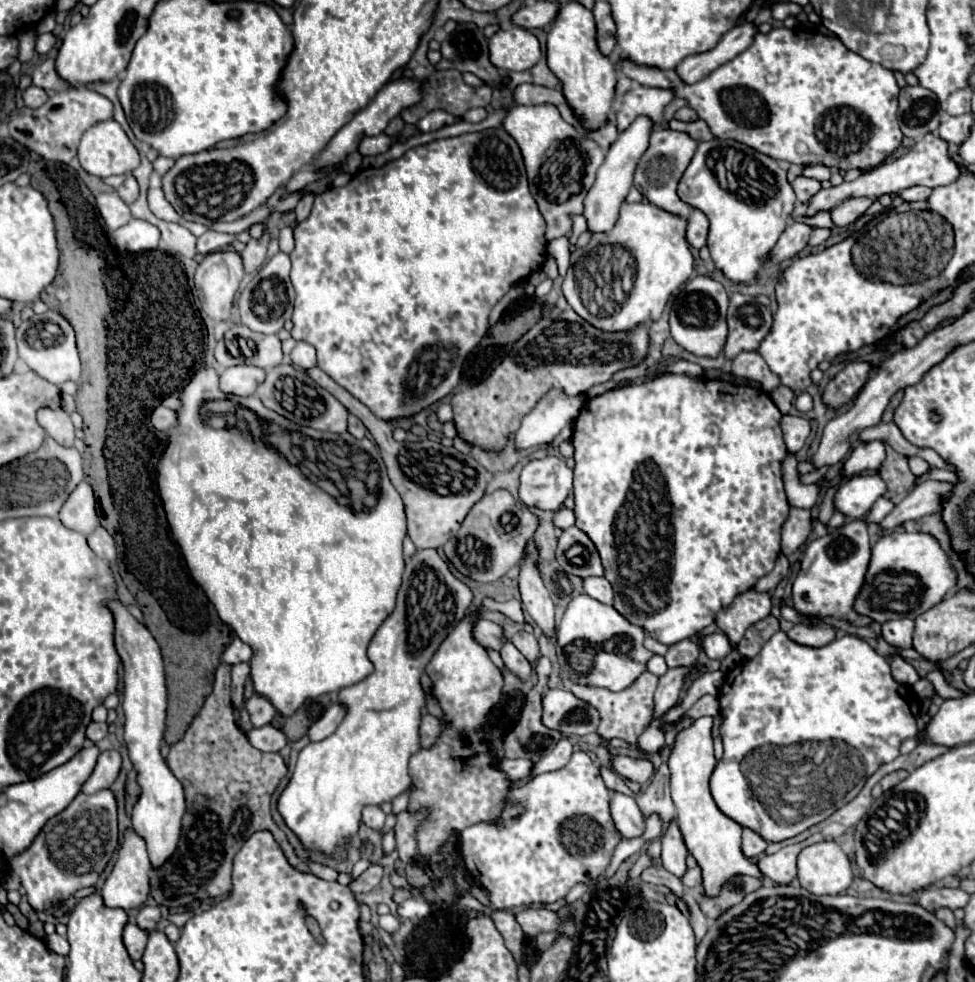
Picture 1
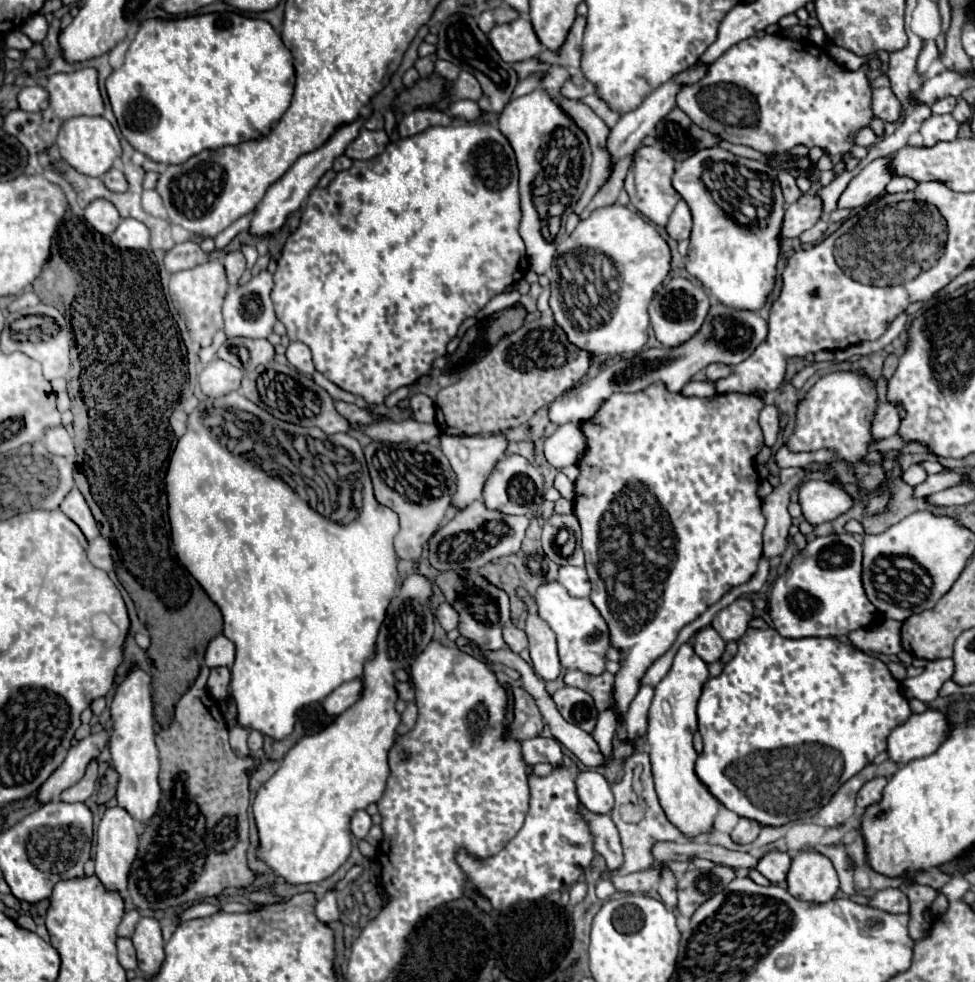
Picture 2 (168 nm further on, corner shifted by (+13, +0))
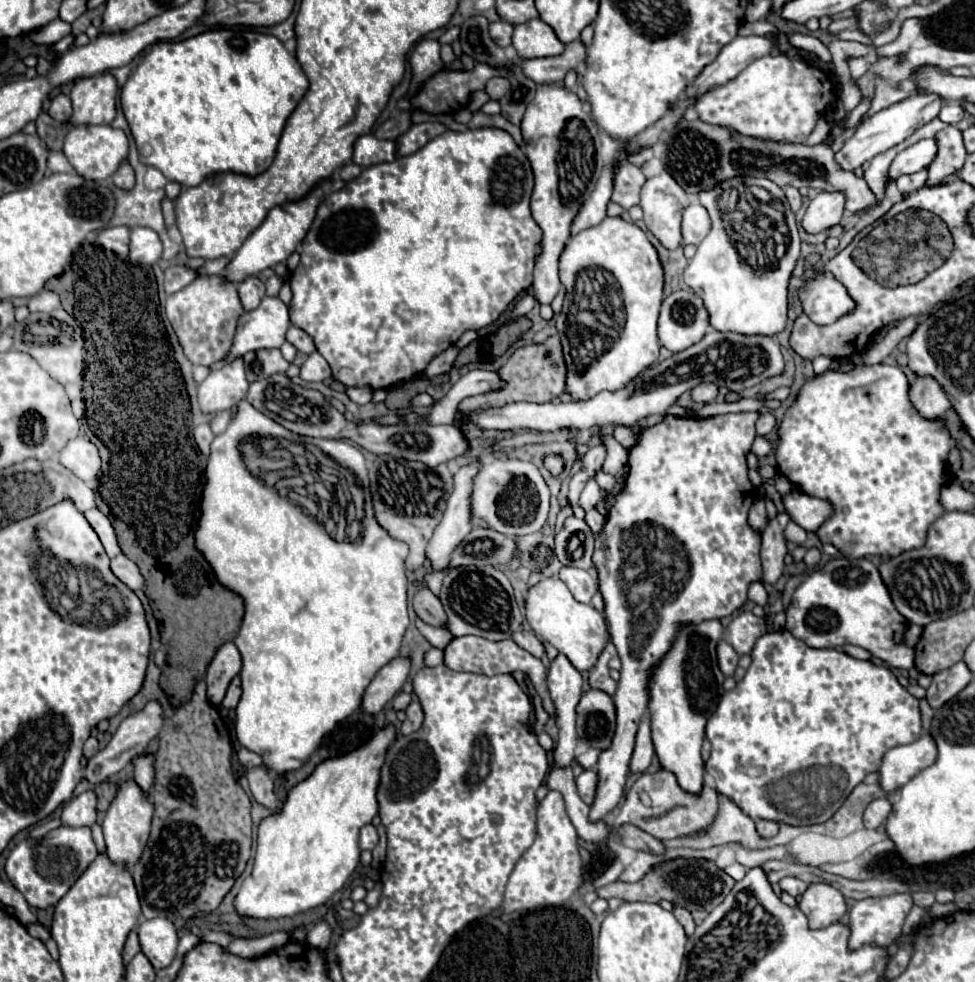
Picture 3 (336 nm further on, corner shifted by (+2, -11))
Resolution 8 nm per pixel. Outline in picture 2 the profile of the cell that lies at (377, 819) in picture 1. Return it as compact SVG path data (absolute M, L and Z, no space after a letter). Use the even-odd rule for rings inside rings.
M358 810L358 812L352 816L352 834L354 834L356 838L364 838L370 828L372 828L372 820L370 820L368 812L366 812L366 810Z

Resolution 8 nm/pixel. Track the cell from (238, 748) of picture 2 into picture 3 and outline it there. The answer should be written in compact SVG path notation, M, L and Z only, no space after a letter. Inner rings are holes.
M263 767L249 769L247 781L249 781L251 795L253 795L253 799L259 805L265 805L271 811L279 811L281 801L275 797L275 793L273 793L273 781L267 777L267 771Z

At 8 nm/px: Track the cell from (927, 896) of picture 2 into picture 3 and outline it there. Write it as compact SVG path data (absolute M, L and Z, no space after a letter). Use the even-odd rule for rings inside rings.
M917 891L917 893L913 893L913 903L923 909L929 909L935 903L935 895L929 891Z

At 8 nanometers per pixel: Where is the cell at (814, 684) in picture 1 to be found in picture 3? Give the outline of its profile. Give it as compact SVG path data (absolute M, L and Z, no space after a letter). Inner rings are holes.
M787 629L783 631L773 631L765 633L757 643L751 653L751 667L747 669L743 681L737 683L735 689L725 691L721 697L715 713L707 721L707 737L711 741L711 757L705 763L707 773L715 779L715 789L729 799L733 799L749 817L759 817L759 819L771 819L777 823L789 823L789 825L813 825L813 823L823 823L827 821L845 801L845 797L853 791L855 785L863 781L865 775L875 773L881 765L881 759L885 751L897 745L907 745L913 743L921 737L921 715L919 715L919 701L909 695L905 687L899 685L897 677L891 673L891 669L875 665L871 661L861 661L845 655L843 651L837 649L813 649L807 647L803 641L795 639Z

